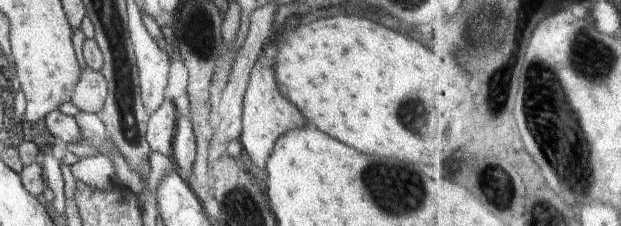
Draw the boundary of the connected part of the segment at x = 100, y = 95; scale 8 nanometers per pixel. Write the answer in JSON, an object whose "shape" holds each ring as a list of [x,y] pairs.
{"shape":[[[87,66],[80,68],[80,81],[73,87],[70,101],[79,110],[96,115],[104,109],[107,91],[108,84],[101,72]]]}

